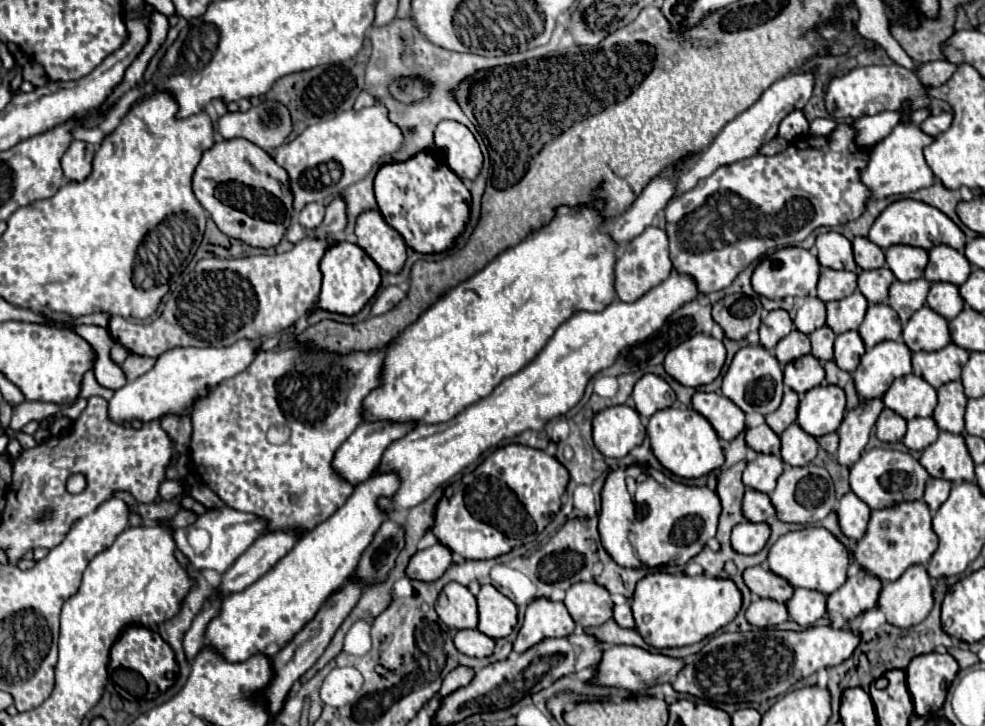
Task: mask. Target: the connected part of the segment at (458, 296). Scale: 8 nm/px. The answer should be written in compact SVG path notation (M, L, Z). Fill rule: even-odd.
M558 208L554 220L542 228L542 232L532 232L526 240L522 240L522 244L502 252L500 256L496 256L482 272L474 274L472 278L464 280L462 284L458 284L456 288L450 288L448 292L444 292L426 312L422 312L418 316L416 322L412 322L408 328L404 328L396 338L390 340L390 344L384 350L384 362L382 362L382 372L380 372L380 386L374 388L366 400L362 402L364 408L364 420L366 422L416 422L416 424L440 424L440 422L448 422L452 420L458 412L462 412L466 406L486 398L504 378L520 372L528 362L534 360L534 356L546 346L546 342L554 336L556 328L560 324L564 324L572 314L576 312L598 312L602 308L606 308L612 298L614 298L614 252L616 252L616 244L610 240L606 228L598 228L598 216L594 216L594 212L582 212L582 216L574 216L574 212L566 212L566 208Z

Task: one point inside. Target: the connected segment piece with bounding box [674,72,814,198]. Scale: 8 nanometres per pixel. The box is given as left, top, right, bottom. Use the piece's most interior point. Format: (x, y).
(743, 137)

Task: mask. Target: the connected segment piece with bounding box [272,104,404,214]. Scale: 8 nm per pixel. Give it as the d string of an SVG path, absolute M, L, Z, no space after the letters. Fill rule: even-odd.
M374 104L362 110L348 110L330 120L308 126L294 140L272 150L272 158L288 172L290 192L294 196L294 214L306 204L324 204L328 196L336 196L344 188L360 182L370 168L384 156L400 150L402 130L388 120L384 106Z

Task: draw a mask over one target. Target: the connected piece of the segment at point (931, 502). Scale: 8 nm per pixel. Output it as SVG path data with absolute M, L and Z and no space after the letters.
M928 478L928 482L926 482L926 492L924 492L924 498L922 498L922 500L928 504L928 508L930 508L932 514L946 502L946 498L948 498L948 494L950 494L950 488L952 488L952 484L950 484L948 480Z

